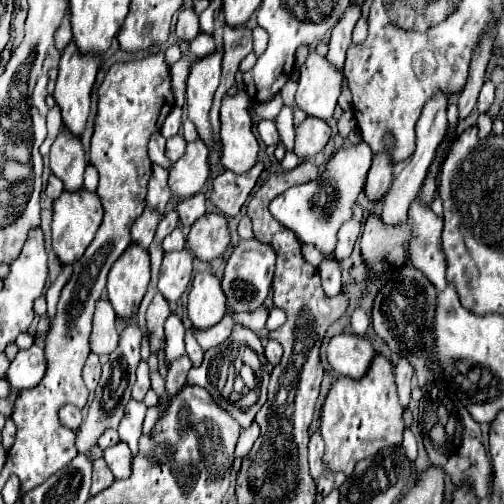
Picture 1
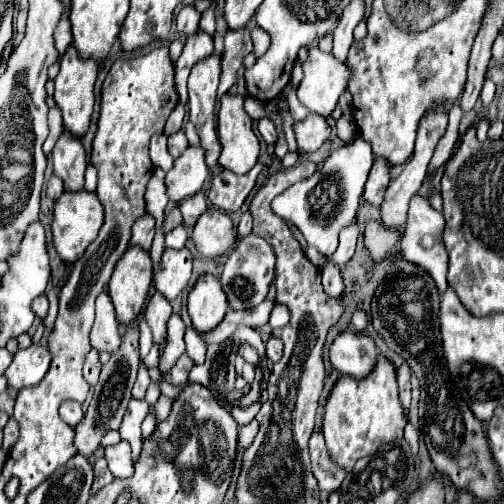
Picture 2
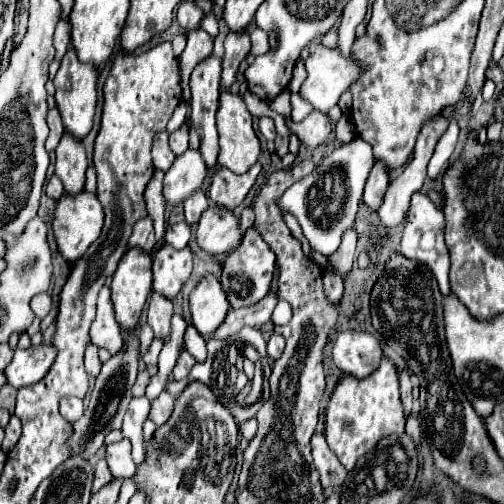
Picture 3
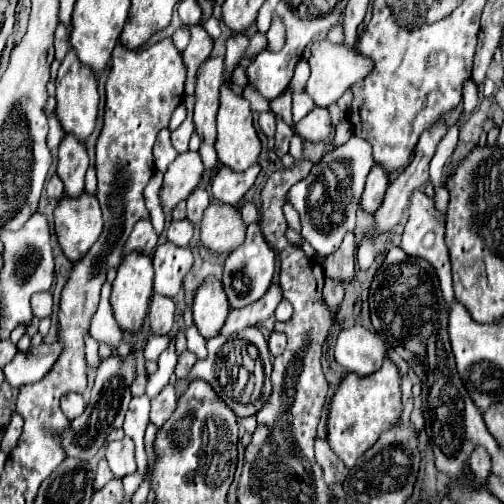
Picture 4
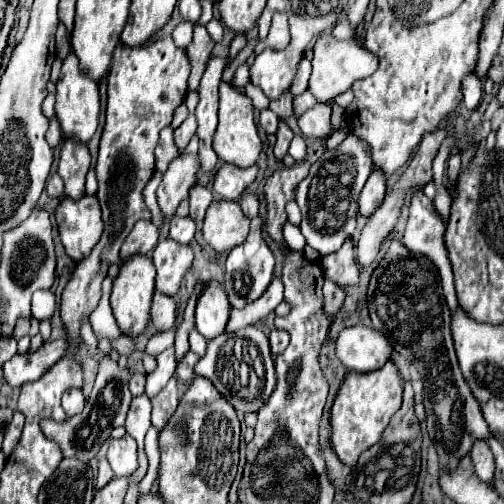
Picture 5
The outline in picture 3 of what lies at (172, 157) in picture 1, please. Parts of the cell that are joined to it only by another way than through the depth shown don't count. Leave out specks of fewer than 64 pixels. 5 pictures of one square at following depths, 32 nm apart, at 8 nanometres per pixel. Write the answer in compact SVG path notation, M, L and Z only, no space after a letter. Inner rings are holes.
M184 124L180 130L170 134L170 150L180 156L188 148L188 124Z

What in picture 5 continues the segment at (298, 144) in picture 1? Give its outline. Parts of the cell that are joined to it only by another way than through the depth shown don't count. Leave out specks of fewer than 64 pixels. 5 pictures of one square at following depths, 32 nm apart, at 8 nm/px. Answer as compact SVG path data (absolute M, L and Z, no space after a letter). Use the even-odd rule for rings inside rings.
M316 104L312 110L308 110L298 120L298 128L300 128L304 138L322 138L322 140L326 140L332 132L330 104Z

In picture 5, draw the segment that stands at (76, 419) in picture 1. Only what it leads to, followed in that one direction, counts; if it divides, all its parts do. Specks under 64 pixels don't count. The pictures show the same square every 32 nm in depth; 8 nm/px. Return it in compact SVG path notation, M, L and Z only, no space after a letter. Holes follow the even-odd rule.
M68 390L64 396L62 396L62 408L66 412L66 416L76 416L84 410L84 396L82 396L82 390Z

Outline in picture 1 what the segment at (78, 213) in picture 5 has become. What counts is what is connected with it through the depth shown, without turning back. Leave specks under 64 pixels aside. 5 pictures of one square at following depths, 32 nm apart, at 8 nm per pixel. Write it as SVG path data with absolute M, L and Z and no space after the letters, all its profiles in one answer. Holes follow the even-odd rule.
M84 188L76 192L64 190L54 200L54 220L52 220L52 250L56 252L58 260L62 264L74 264L76 260L80 260L82 252L94 240L100 222L102 222L102 204L96 192L88 192Z

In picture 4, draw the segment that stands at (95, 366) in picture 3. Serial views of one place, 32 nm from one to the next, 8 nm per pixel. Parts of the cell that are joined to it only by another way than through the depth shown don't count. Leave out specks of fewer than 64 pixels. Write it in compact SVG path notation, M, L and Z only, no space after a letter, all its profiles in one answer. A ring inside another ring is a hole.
M90 334L86 336L86 364L88 364L92 370L98 370L98 364L100 364L98 344L94 342L94 338L92 338Z

